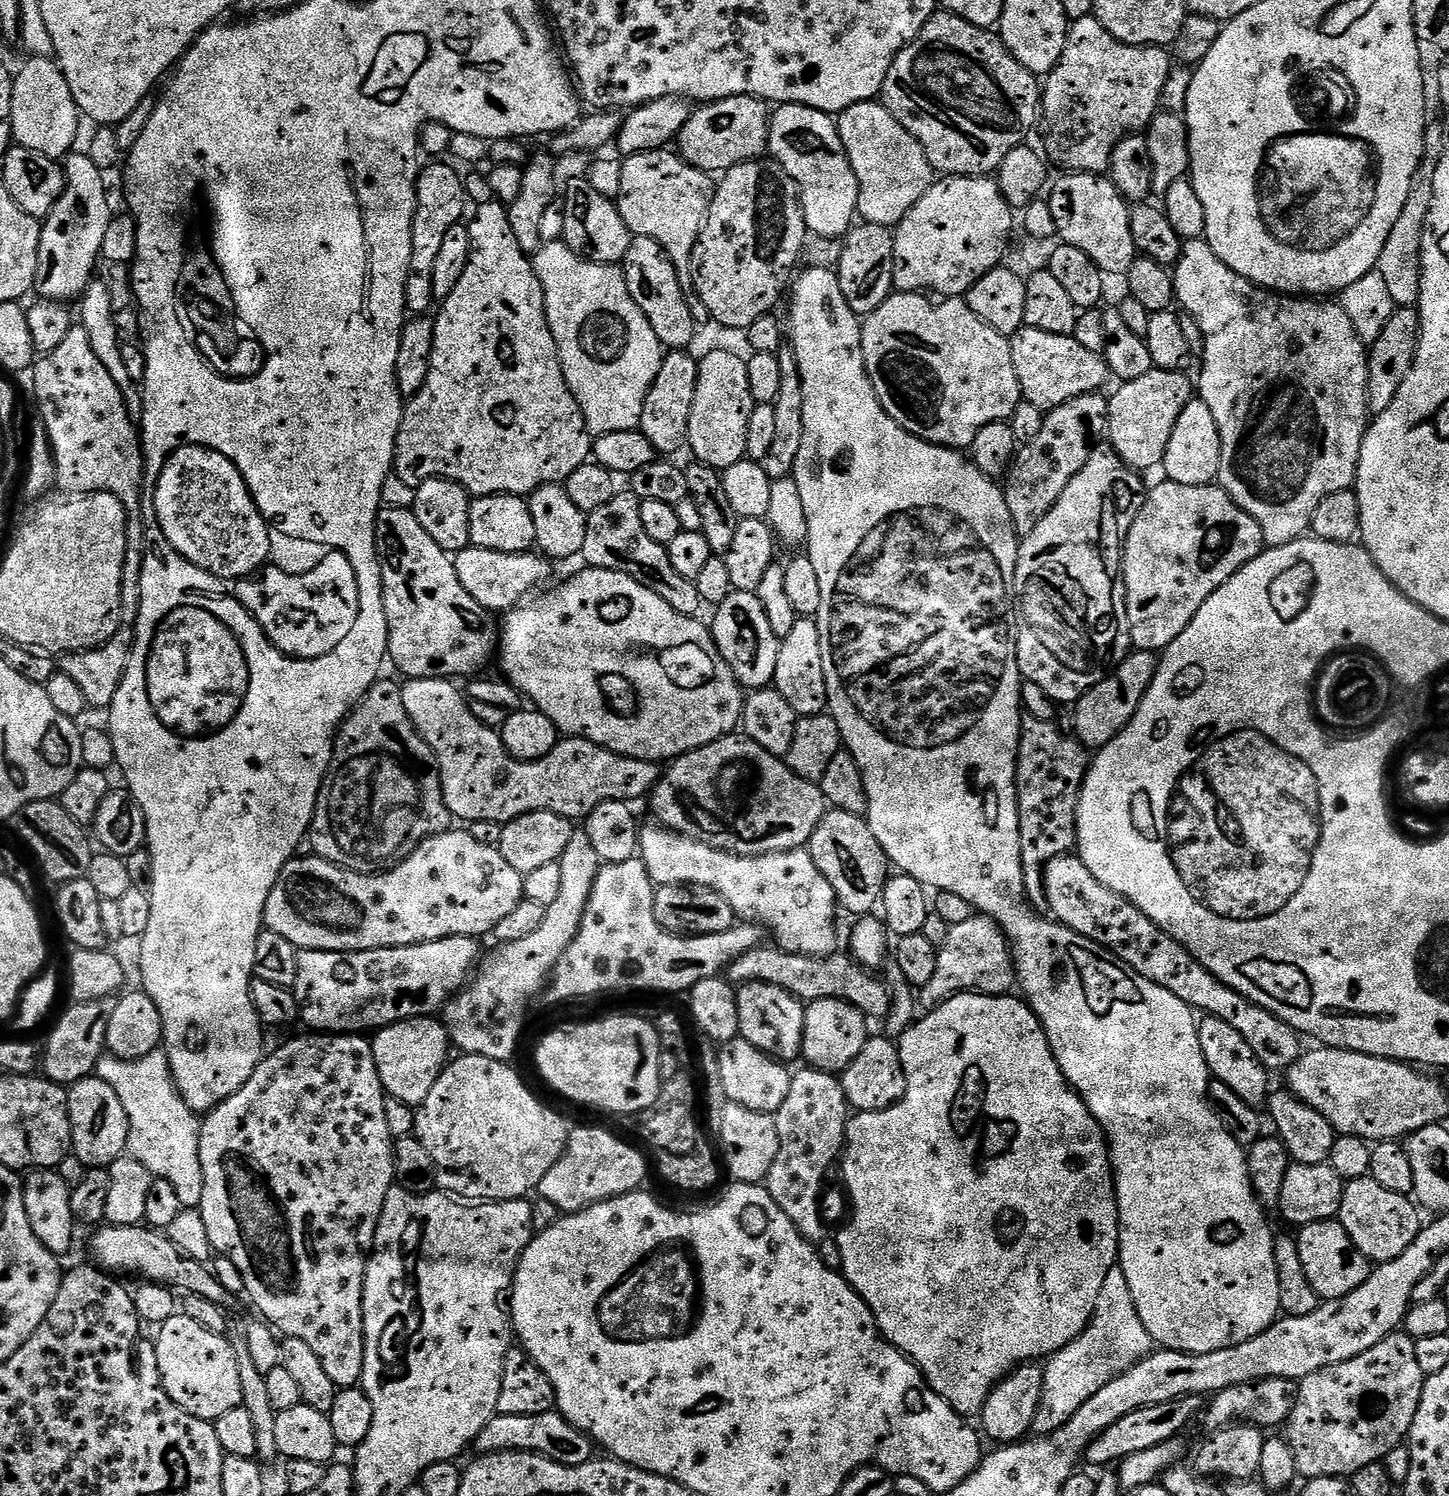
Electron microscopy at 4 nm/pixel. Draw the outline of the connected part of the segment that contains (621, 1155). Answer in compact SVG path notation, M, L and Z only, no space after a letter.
M575 1128L568 1133L568 1145L562 1158L550 1166L546 1178L542 1178L538 1189L548 1204L557 1208L557 1213L580 1212L603 1200L618 1198L627 1192L637 1191L648 1176L650 1164L636 1148L631 1148L624 1140L619 1140L604 1128Z

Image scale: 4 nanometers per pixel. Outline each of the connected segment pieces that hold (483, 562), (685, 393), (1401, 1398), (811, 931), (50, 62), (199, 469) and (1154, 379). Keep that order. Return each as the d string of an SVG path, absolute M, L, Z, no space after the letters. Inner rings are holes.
M471 546L455 553L454 563L458 582L462 582L466 594L470 594L474 602L478 602L492 614L503 614L509 608L516 607L529 593L541 587L539 584L551 574L553 568L553 565L540 554L532 552L506 554ZM531 588L536 589L531 590Z
M672 350L665 355L658 378L650 386L640 415L639 431L658 454L672 454L685 447L690 426L690 410L694 406L694 390L698 382L698 360L688 350Z
M1397 1330L1378 1342L1378 1346L1346 1362L1326 1366L1299 1381L1294 1410L1288 1415L1286 1439L1290 1450L1294 1450L1296 1470L1301 1477L1308 1480L1335 1476L1350 1478L1362 1470L1362 1466L1381 1463L1390 1450L1401 1447L1407 1441L1414 1414L1418 1414L1426 1379L1424 1371L1418 1367L1415 1345L1416 1341L1407 1332Z
M655 822L645 823L640 829L640 851L639 859L644 861L646 870L650 874L653 885L661 884L697 884L698 886L706 886L710 890L714 890L718 894L722 894L722 898L726 898L726 902L730 902L730 906L734 910L734 914L743 923L754 924L757 928L768 932L773 936L775 947L793 952L794 954L802 954L803 956L831 956L837 951L836 948L836 912L838 913L838 905L836 895L834 894L834 886L830 886L830 882L826 882L826 874L822 874L822 870L818 870L818 866L814 862L814 858L804 848L795 848L789 852L771 852L770 854L762 854L761 856L739 856L733 852L723 852L717 848L711 848L694 838L686 838L682 834L670 831L669 828L661 828Z
M52 58L25 59L24 69L15 73L13 82L12 139L19 147L38 150L53 158L63 158L77 147L76 135L80 132L82 113L74 102L74 94L62 74L60 65Z
M184 445L175 449L167 460L154 492L154 513L168 544L192 565L198 563L198 550L206 546L218 558L220 524L240 518L238 512L248 510L254 501L241 472L228 458L213 448Z
M1153 368L1142 374L1142 378L1123 381L1120 389L1107 397L1107 443L1129 468L1144 474L1147 468L1159 469L1163 465L1166 446L1170 446L1170 434L1174 434L1174 422L1178 422L1178 414L1182 414L1194 396L1193 381L1191 384L1186 377L1184 372Z

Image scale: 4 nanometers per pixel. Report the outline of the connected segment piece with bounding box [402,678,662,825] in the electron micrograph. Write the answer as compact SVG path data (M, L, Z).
M405 679L402 684L402 706L406 706L406 714L410 714L412 724L436 756L444 801L457 821L481 820L506 825L527 812L553 812L576 822L589 816L594 806L602 806L602 802L611 800L636 802L639 796L647 797L660 781L662 768L659 763L619 756L617 752L606 750L583 738L561 739L556 749L540 760L516 760L500 740L499 731L478 722L478 718L474 718L465 693L461 689L459 692L452 684L455 683L451 679Z

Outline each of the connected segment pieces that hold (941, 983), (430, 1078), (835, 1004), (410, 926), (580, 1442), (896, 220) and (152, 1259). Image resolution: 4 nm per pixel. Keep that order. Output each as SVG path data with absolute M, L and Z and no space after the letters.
M973 914L966 922L951 925L947 940L940 946L938 954L937 969L927 982L927 988L945 988L955 994L963 991L977 991L984 995L1005 995L1013 991L1016 970L1012 963L1012 950L1008 946L1008 939L1004 937L1004 932L987 916Z
M436 1018L400 1020L388 1028L379 1029L371 1041L374 1066L378 1066L378 1078L385 1093L398 1098L398 1102L413 1106L426 1102L426 1094L434 1090L434 1082L438 1082L450 1060L450 1041L443 1023Z
M814 1000L804 1009L804 1033L802 1034L802 1060L807 1067L823 1072L842 1074L858 1058L862 1046L870 1035L869 1017L841 1000Z
M449 830L437 836L432 836L428 840L423 840L406 859L401 860L390 872L377 872L375 874L352 872L348 868L339 868L337 864L332 864L329 860L324 860L321 856L315 854L301 855L299 858L292 859L280 871L280 877L274 886L274 890L270 890L270 898L266 898L264 928L274 934L282 934L282 938L287 938L298 949L309 948L310 950L326 950L327 952L365 952L375 948L397 948L398 946L410 946L411 944L425 944L451 936L484 938L487 932L488 935L495 933L498 922L502 922L502 918L507 918L514 911L514 906L518 906L518 902L525 900L524 873L514 870L514 866L510 866L510 862L506 862L506 858L502 858L499 847L483 845L482 842L473 838L468 830L456 831Z
M558 1411L546 1414L506 1414L497 1415L478 1434L474 1445L480 1454L489 1452L534 1452L537 1456L545 1456L562 1466L582 1466L594 1459L594 1445L592 1439L578 1426L574 1426Z
M880 102L850 106L839 113L838 127L854 178L858 178L859 219L883 228L899 224L934 183L934 169L922 146Z
M104 1226L96 1231L100 1230L101 1232L96 1232L92 1236L91 1259L103 1271L119 1274L121 1277L140 1275L141 1281L160 1284L163 1288L173 1289L180 1294L201 1296L221 1306L228 1306L228 1303L234 1300L233 1293L228 1292L226 1286L222 1286L222 1282L218 1282L215 1271L207 1263L195 1261L194 1258L185 1255L163 1231L147 1226Z

